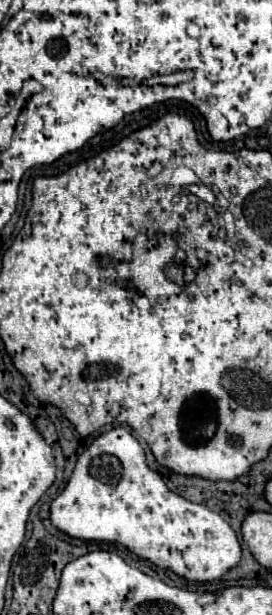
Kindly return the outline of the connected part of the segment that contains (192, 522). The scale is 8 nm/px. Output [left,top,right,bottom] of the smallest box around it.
[50,426,242,582]

